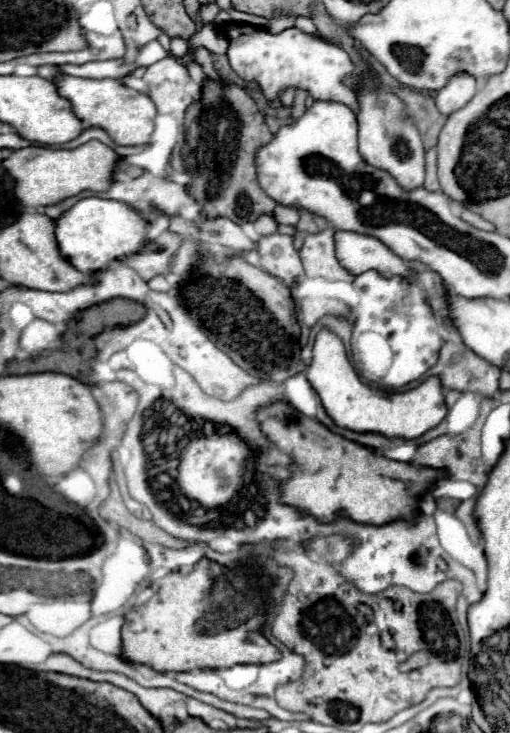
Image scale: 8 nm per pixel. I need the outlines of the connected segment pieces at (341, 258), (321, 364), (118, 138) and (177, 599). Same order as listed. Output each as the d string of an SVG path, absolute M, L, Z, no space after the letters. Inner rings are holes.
M334 231L334 251L338 263L354 277L374 269L386 279L394 275L412 279L412 273L420 269L396 257L380 239L354 231Z
M320 329L314 343L314 359L306 371L308 381L320 395L320 401L326 409L326 413L332 417L332 421L338 427L346 427L358 433L364 431L376 431L386 437L404 437L404 439L416 439L428 429L436 427L448 413L442 393L440 377L428 377L422 381L422 385L410 389L392 393L376 389L368 383L364 383L356 369L352 367L342 339L332 333L330 329Z
M60 75L56 79L58 93L72 103L72 111L86 127L104 129L118 145L146 145L154 131L156 107L152 99L126 87L120 79L82 79Z
M200 559L188 575L168 573L166 577L154 581L154 585L152 599L126 613L126 623L122 627L122 651L126 659L146 663L158 671L192 671L224 669L236 663L272 663L282 657L280 649L262 633L262 625L266 623L268 591L262 587L262 577L256 573L252 559L232 567Z

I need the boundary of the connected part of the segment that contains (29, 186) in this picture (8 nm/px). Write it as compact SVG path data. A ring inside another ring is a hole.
M88 141L76 149L50 149L50 147L26 147L26 149L18 149L12 151L12 155L8 159L4 159L4 169L8 169L8 173L12 173L12 177L16 179L16 199L22 207L46 207L46 205L56 205L68 197L74 197L86 189L94 191L94 193L102 193L106 189L110 189L112 185L112 175L116 173L120 155L106 147L100 141Z

